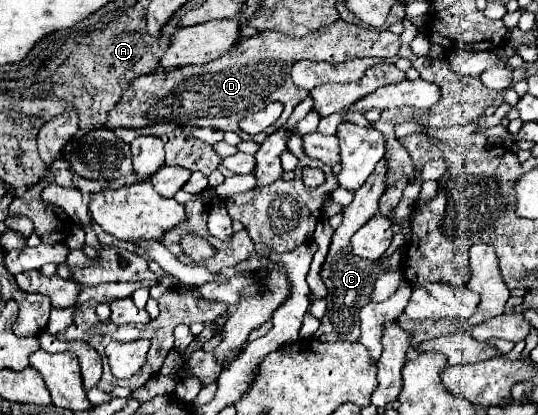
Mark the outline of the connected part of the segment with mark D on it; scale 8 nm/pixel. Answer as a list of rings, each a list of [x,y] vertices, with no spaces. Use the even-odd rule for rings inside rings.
[[[343,19],[309,33],[307,37],[289,37],[279,31],[259,31],[249,39],[241,39],[231,53],[207,63],[185,65],[169,71],[157,71],[135,77],[121,101],[107,115],[105,127],[141,129],[157,123],[213,127],[219,131],[235,131],[241,139],[249,137],[239,129],[239,121],[257,113],[271,101],[285,103],[291,115],[295,105],[303,101],[303,89],[291,81],[291,65],[299,59],[315,59],[329,63],[345,63],[363,57],[395,57],[399,51],[399,35],[391,31],[371,31]]]

